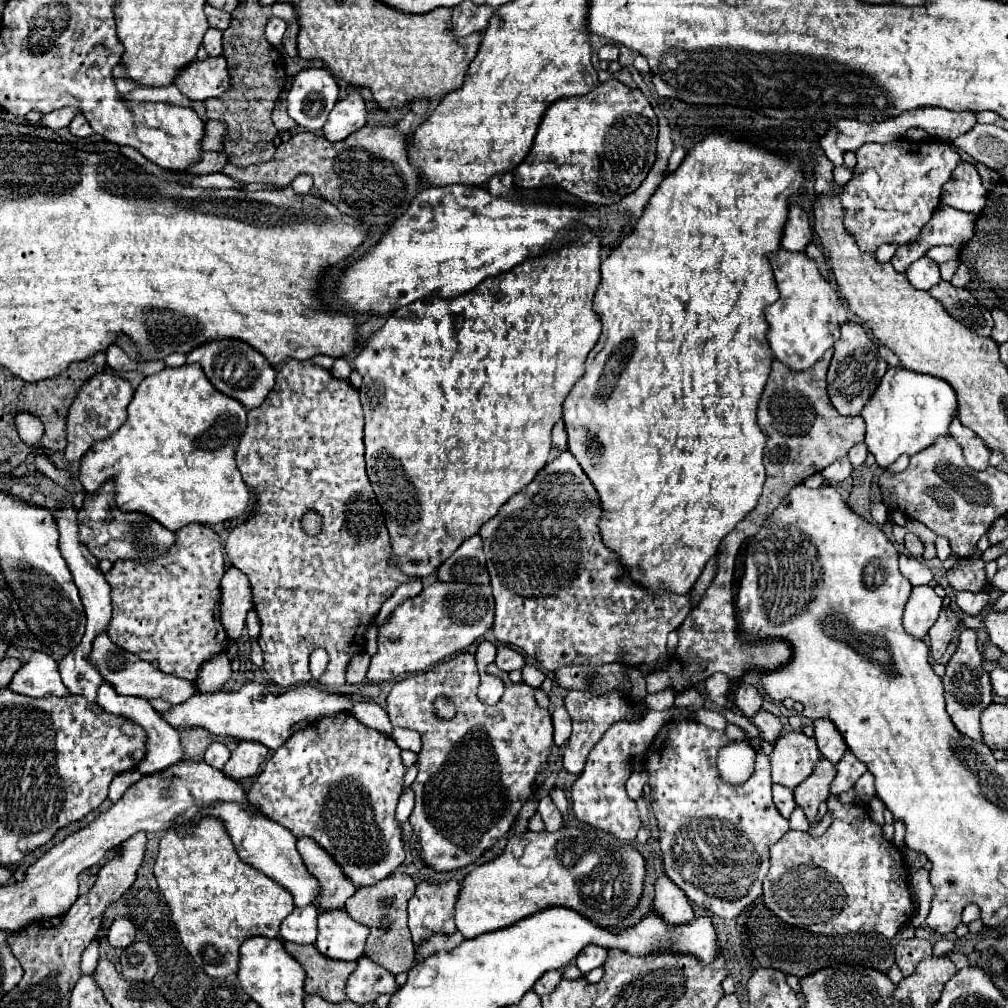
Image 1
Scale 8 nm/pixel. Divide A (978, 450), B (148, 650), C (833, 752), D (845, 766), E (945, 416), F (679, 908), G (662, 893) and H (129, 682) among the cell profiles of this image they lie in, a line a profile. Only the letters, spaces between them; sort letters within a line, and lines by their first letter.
A
B
C
D
E
F G
H

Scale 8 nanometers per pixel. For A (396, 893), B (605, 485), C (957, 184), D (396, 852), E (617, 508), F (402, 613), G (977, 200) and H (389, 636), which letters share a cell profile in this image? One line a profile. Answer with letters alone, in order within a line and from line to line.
A
B E
C G
D
F H

